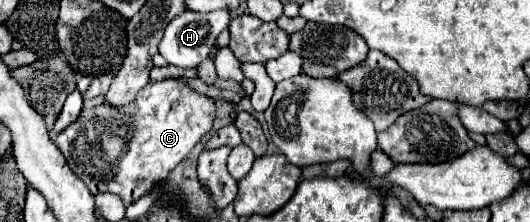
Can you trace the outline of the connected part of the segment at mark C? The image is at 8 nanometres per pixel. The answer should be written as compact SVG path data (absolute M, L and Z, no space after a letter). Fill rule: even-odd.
M168 78L160 82L150 82L144 90L140 90L136 100L128 106L122 106L122 110L108 110L108 106L104 104L92 110L84 108L78 120L56 136L56 146L64 154L68 166L78 174L78 178L92 194L112 192L122 198L124 206L130 206L146 192L150 192L156 182L166 180L170 170L190 154L196 142L200 142L200 138L210 132L214 114L216 106L212 98L190 90L180 80Z

